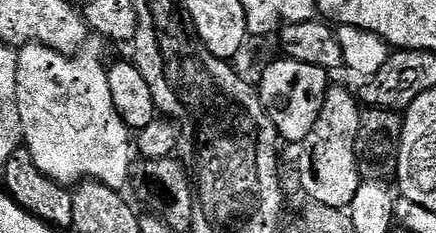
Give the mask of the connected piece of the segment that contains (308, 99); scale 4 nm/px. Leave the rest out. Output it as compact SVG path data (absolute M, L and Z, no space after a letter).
M280 58L265 68L259 83L261 104L267 110L271 122L275 126L278 137L282 141L300 142L311 134L311 126L319 119L319 110L323 110L323 98L327 98L331 87L330 73L319 66L311 66L307 62Z

